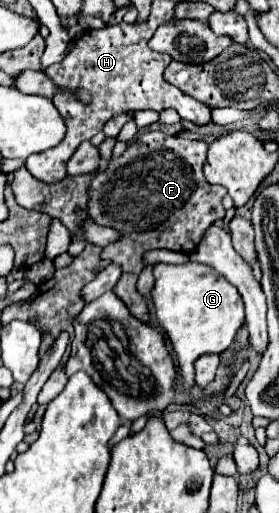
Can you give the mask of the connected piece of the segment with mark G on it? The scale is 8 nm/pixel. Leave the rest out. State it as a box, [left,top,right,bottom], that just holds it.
[153,262,245,388]

